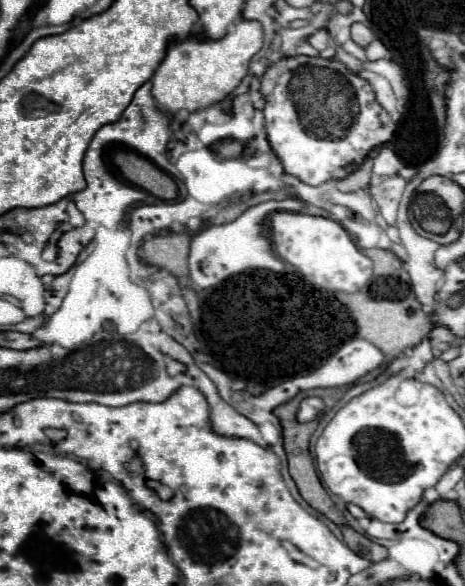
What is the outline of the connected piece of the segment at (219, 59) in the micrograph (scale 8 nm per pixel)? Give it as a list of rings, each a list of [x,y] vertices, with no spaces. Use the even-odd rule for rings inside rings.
[[[255,20],[239,22],[231,32],[227,32],[219,40],[197,40],[189,36],[179,44],[171,44],[159,68],[155,70],[153,82],[153,98],[157,100],[159,108],[177,114],[177,112],[197,112],[209,108],[221,100],[225,100],[243,80],[247,74],[249,60],[261,50],[263,44],[263,30],[261,24]]]

